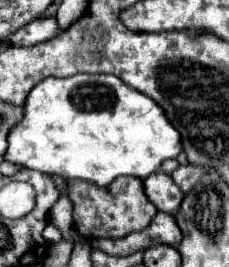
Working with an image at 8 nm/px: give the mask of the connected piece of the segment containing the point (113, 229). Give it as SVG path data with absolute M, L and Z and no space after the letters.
M56 175L48 177L54 181L58 191L66 193L74 203L74 229L84 239L102 239L106 235L110 239L118 239L132 231L142 231L158 213L154 203L146 197L144 183L138 181L138 177L118 177L118 181L112 181L108 187L98 187L80 179L64 179Z

